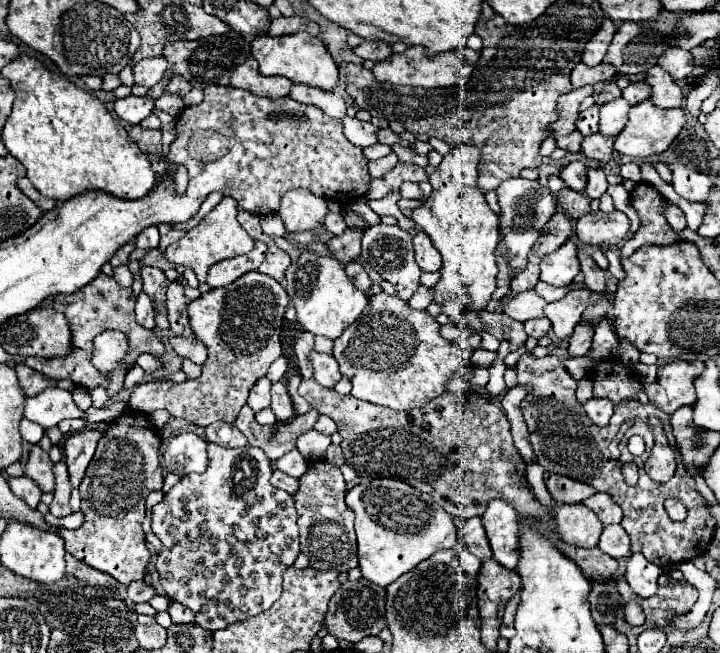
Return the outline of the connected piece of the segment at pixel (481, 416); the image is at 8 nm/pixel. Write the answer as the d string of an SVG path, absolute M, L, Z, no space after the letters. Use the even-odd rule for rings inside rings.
M314 378L302 380L298 388L300 396L304 396L312 408L316 408L320 414L330 416L340 434L342 434L342 450L346 454L346 464L358 472L358 476L368 476L368 478L398 478L402 482L408 482L416 490L422 490L430 494L446 512L454 514L454 518L472 518L472 516L482 516L486 510L488 500L498 498L508 504L512 504L518 514L524 518L540 518L546 528L552 528L554 524L550 522L552 518L546 514L544 506L538 504L534 498L528 482L526 482L526 462L518 454L518 450L512 444L512 434L510 434L510 422L506 414L490 400L478 394L470 394L466 402L464 394L464 406L458 404L450 396L440 396L432 402L428 402L424 408L414 408L414 410L404 410L404 412L394 412L384 406L368 404L362 402L350 394L342 396L334 388L324 388L320 386ZM462 462L470 462L470 478L462 474Z

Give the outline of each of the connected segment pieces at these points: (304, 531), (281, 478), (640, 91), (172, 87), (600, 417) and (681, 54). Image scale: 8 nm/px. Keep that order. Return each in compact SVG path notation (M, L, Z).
M326 460L308 462L306 474L300 478L300 490L294 494L300 526L300 550L308 556L310 566L316 570L348 572L358 566L356 558L356 532L354 512L344 502L346 482L340 468Z
M274 470L274 474L272 474L272 486L280 488L280 490L286 490L288 494L294 494L298 490L298 478L288 476L288 474L280 472L280 470Z
M632 82L622 90L622 98L626 98L630 104L640 104L650 98L650 86L646 86L646 82Z
M172 76L170 82L168 82L168 86L166 86L166 90L174 92L178 96L184 96L184 94L188 94L192 90L192 84L186 82L182 76Z
M592 398L588 402L584 402L584 410L588 414L588 418L596 424L596 426L608 426L610 416L612 416L612 408L614 404L606 398Z
M670 48L658 58L658 66L662 66L674 80L684 80L694 70L694 56L690 50Z

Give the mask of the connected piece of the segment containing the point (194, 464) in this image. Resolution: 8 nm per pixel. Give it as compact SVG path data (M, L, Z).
M184 432L170 438L164 450L164 464L170 472L186 476L190 472L204 472L208 466L206 440L194 432Z

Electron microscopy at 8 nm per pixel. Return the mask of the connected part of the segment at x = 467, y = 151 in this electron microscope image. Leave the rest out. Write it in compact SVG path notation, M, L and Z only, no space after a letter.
M456 146L452 148L436 172L428 178L432 184L432 194L428 200L412 212L412 220L432 238L434 246L442 254L442 278L434 286L434 300L442 304L442 314L450 316L450 320L466 330L482 330L482 322L478 318L478 310L486 308L492 292L496 290L496 256L494 248L498 244L498 214L492 212L484 194L478 190L478 166L480 166L480 150L476 146Z

